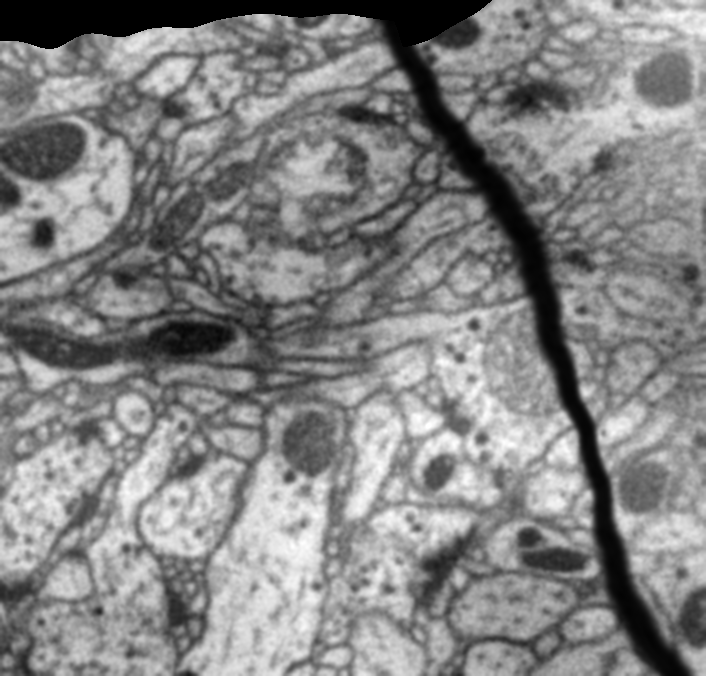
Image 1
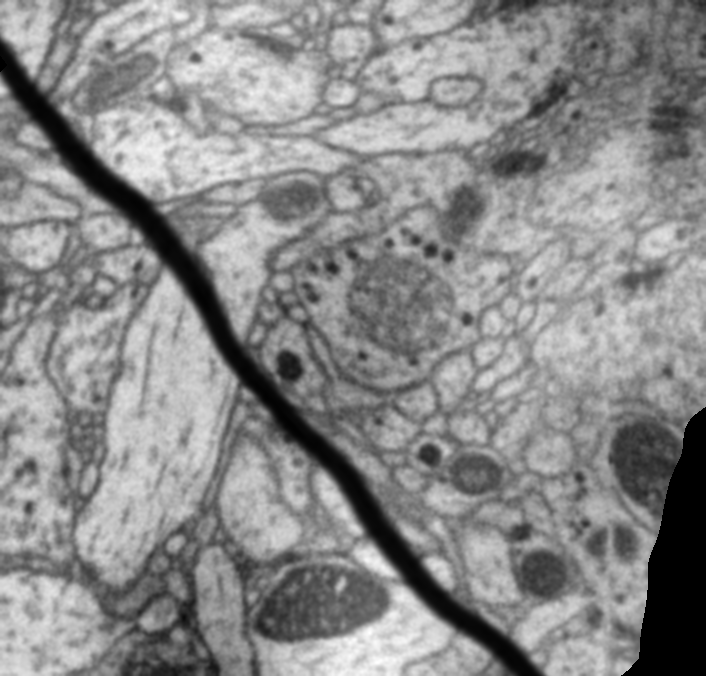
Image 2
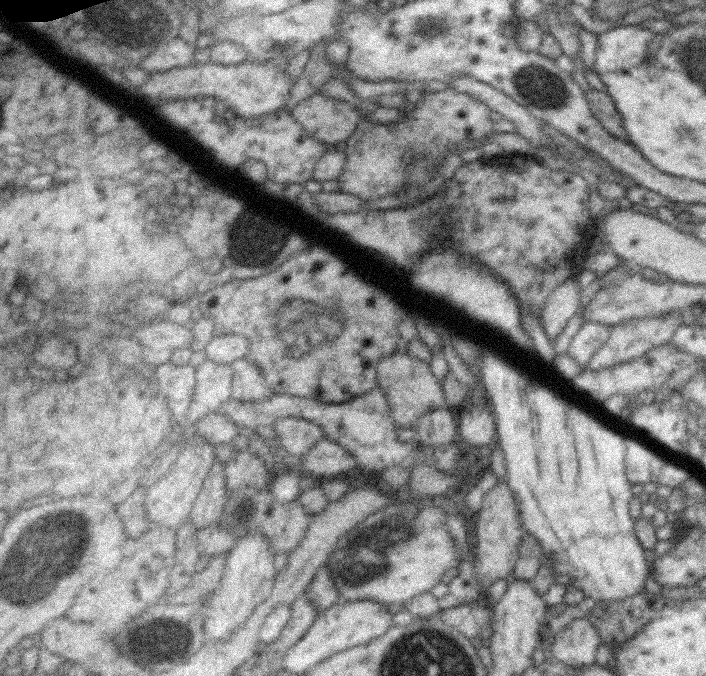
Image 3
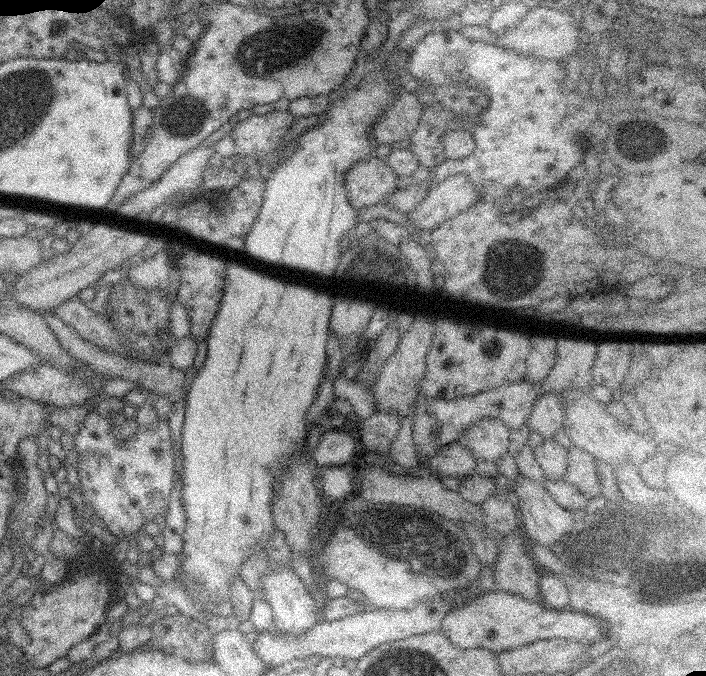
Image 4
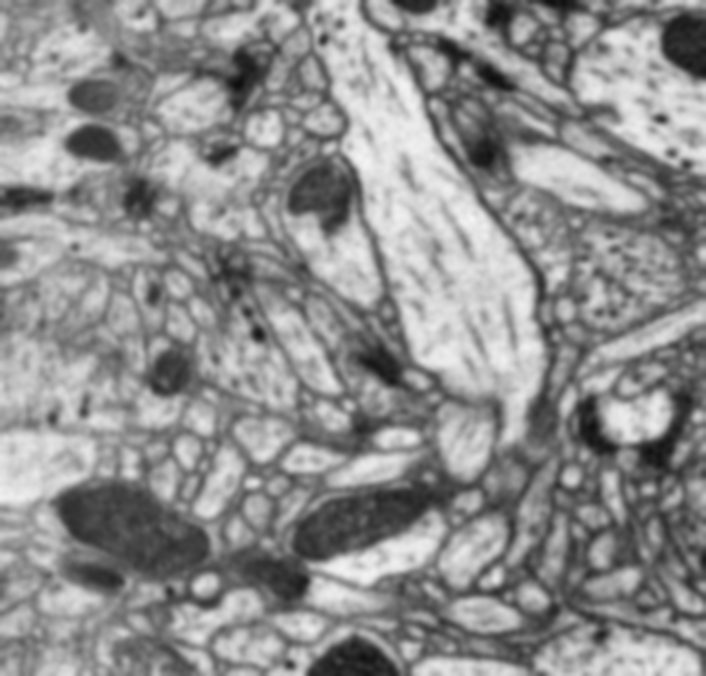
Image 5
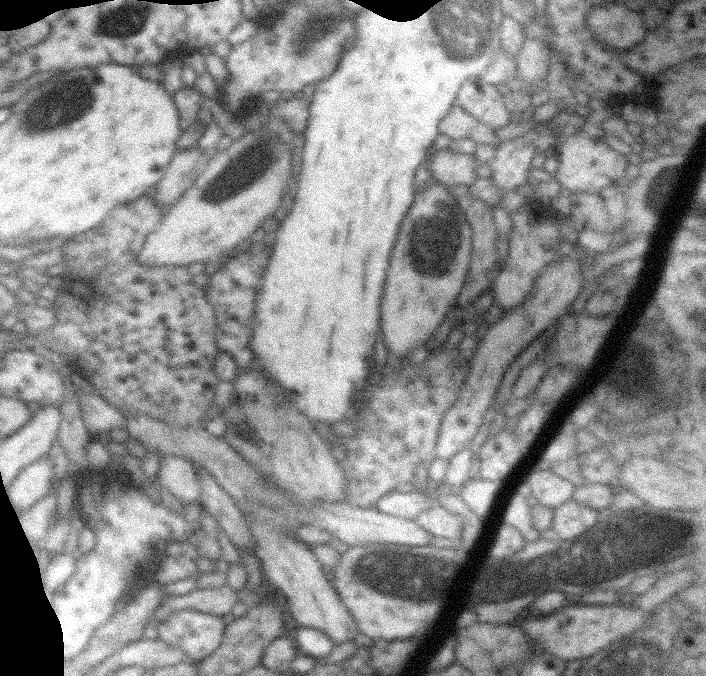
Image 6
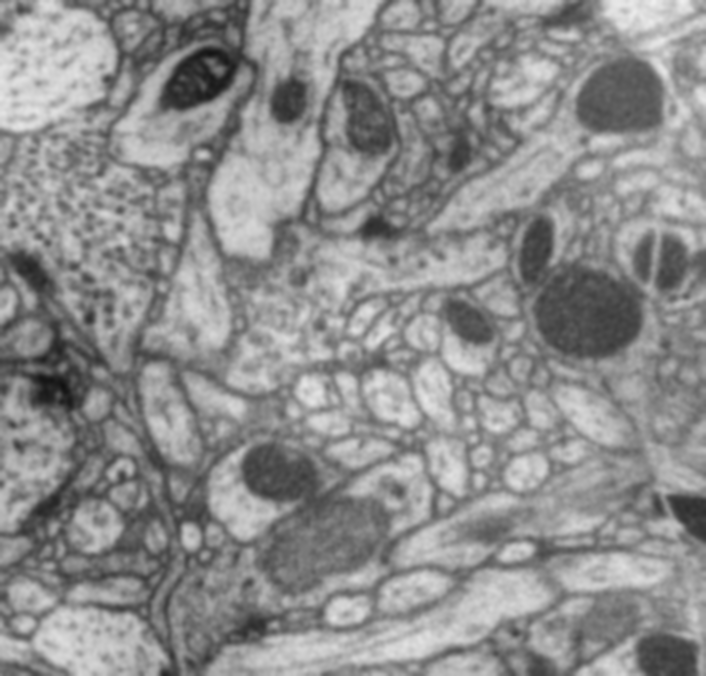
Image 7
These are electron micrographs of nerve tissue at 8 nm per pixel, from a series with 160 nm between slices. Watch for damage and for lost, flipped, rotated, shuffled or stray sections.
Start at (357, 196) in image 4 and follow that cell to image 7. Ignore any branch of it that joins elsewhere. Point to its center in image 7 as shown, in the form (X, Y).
(407, 83)

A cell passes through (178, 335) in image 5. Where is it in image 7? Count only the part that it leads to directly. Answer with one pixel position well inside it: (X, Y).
(499, 296)

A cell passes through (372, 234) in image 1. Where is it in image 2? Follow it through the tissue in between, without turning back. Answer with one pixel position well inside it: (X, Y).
(309, 126)

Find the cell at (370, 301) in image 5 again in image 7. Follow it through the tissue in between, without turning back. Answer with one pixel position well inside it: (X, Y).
(360, 138)

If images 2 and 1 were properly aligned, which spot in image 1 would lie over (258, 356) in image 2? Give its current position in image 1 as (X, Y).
(405, 464)

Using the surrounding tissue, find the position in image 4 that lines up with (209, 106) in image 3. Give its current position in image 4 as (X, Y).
(493, 67)

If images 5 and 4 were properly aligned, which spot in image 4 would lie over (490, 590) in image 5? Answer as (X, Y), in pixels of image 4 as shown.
(263, 617)

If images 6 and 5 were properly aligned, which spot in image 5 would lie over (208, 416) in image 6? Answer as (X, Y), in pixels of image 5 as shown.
(578, 343)

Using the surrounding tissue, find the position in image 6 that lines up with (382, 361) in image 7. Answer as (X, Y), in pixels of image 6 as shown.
(475, 473)

